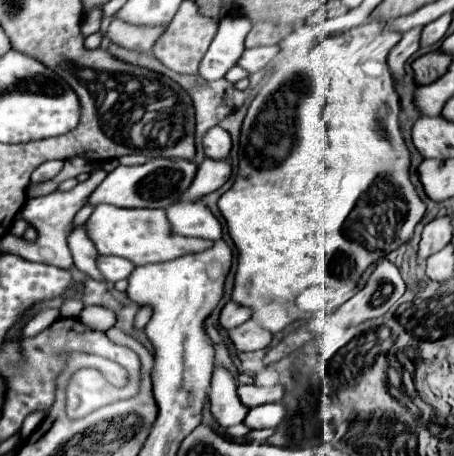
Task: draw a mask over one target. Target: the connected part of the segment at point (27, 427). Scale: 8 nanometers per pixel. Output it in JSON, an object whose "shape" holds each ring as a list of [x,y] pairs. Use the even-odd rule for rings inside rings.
{"shape":[[[30,413],[26,419],[24,419],[24,423],[22,423],[22,431],[20,431],[20,435],[22,435],[22,439],[26,439],[34,429],[36,429],[36,425],[42,421],[42,417],[44,417],[44,413]]]}

